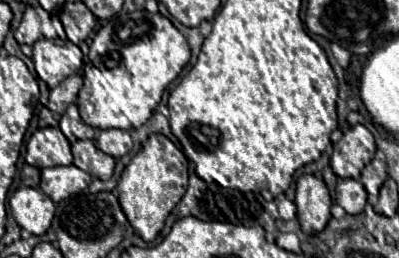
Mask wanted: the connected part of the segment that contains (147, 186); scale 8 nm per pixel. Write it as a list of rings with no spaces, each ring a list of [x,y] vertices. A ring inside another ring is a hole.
[[[151,134],[141,152],[137,152],[127,168],[123,170],[117,192],[119,192],[119,204],[135,228],[135,232],[145,240],[151,242],[161,232],[165,218],[175,208],[175,204],[181,200],[181,196],[187,190],[187,158],[185,154],[163,134]]]

